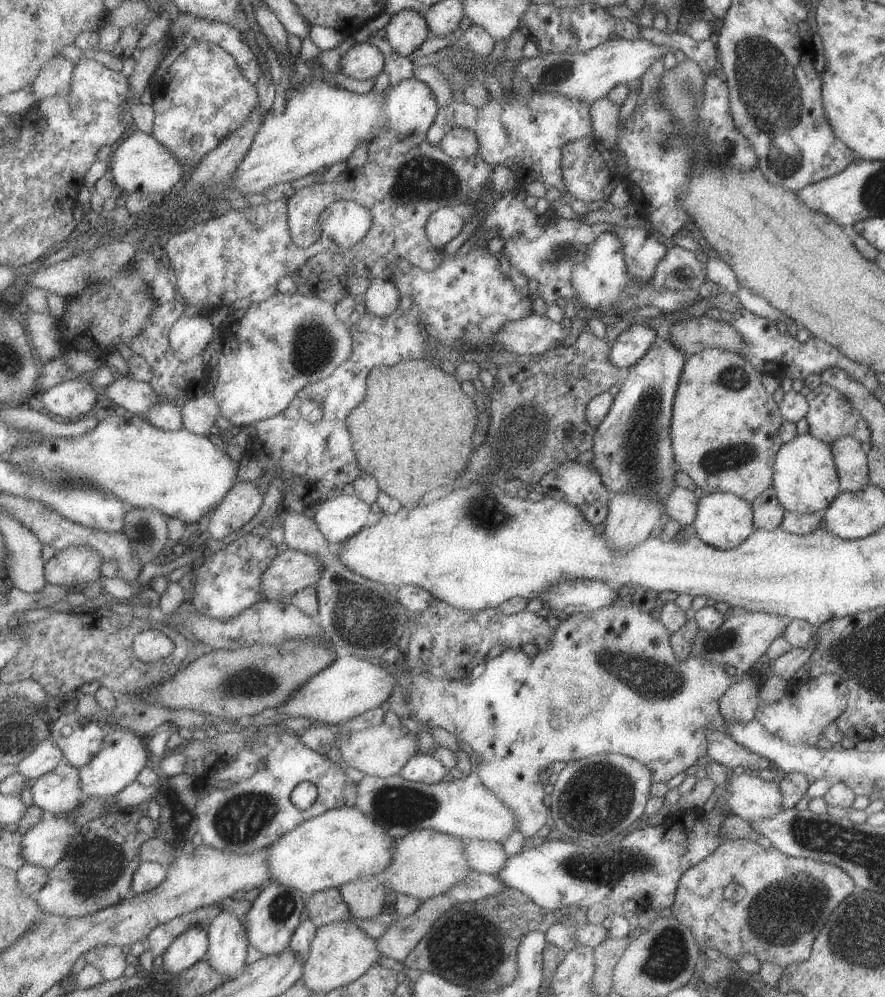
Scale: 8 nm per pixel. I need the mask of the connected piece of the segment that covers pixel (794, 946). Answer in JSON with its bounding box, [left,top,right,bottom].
[671,836,854,970]

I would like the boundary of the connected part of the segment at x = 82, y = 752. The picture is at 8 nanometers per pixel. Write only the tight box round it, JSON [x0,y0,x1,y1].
[52,712,106,769]

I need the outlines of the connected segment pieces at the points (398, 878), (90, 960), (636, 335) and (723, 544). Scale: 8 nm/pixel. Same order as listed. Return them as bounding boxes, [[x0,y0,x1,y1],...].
[[385,829,473,902],[87,946,128,981],[610,324,658,371],[692,492,755,550]]

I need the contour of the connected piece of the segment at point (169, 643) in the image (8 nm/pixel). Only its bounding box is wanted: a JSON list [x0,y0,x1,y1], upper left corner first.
[135,629,176,664]

